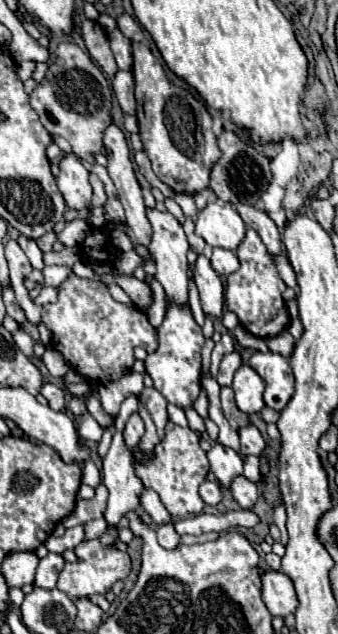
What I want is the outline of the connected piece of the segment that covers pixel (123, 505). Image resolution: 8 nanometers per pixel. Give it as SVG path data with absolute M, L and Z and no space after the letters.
M129 395L123 405L121 405L121 411L119 415L115 417L115 435L113 435L113 441L111 441L111 449L107 453L107 457L103 459L103 483L107 485L109 489L109 505L107 505L107 511L105 511L105 519L107 519L107 525L113 525L117 527L119 519L129 511L129 509L135 509L139 507L139 493L143 491L143 483L141 479L133 473L133 453L131 449L125 445L123 441L123 427L125 427L125 421L137 411L139 403L137 403L137 397L135 395Z

